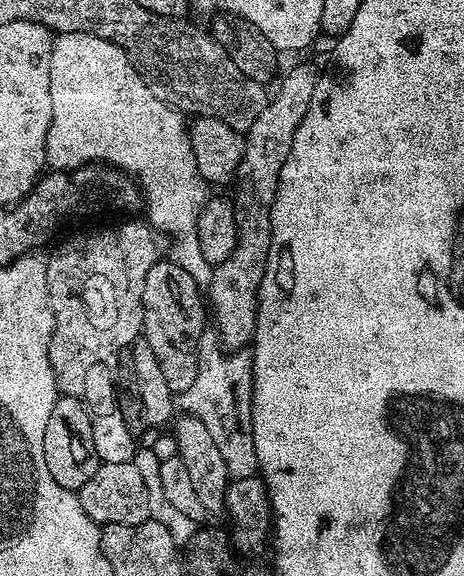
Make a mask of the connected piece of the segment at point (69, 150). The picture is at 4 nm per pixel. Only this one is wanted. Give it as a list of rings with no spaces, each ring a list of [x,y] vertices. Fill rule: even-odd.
[[[64,32],[55,36],[49,62],[49,94],[53,98],[53,118],[45,142],[47,164],[55,170],[74,170],[100,164],[126,172],[141,189],[145,212],[147,208],[148,214],[151,215],[150,227],[154,228],[156,233],[163,235],[164,232],[167,236],[175,236],[175,245],[171,248],[172,253],[170,252],[175,263],[189,270],[189,278],[193,278],[199,285],[210,284],[213,265],[205,262],[205,254],[201,254],[201,242],[195,233],[199,213],[203,211],[203,206],[209,199],[209,185],[197,170],[197,158],[193,158],[188,125],[171,128],[171,113],[174,108],[163,112],[167,104],[160,100],[151,100],[151,94],[147,96],[150,90],[139,92],[139,116],[99,116],[95,108],[87,112],[83,104],[99,104],[99,92],[91,92],[91,96],[83,92],[83,88],[87,88],[87,84],[83,84],[83,40],[87,40],[87,34],[84,32]]]

